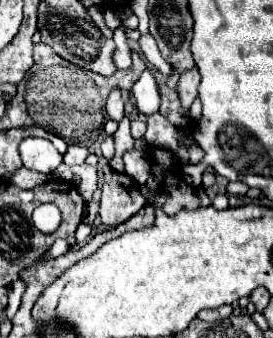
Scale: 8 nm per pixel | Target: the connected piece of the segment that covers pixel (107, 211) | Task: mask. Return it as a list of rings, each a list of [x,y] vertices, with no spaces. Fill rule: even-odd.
[[[111,167],[103,169],[105,185],[101,187],[101,221],[105,227],[117,227],[135,215],[145,199],[139,193],[139,185],[125,173],[117,173]]]

